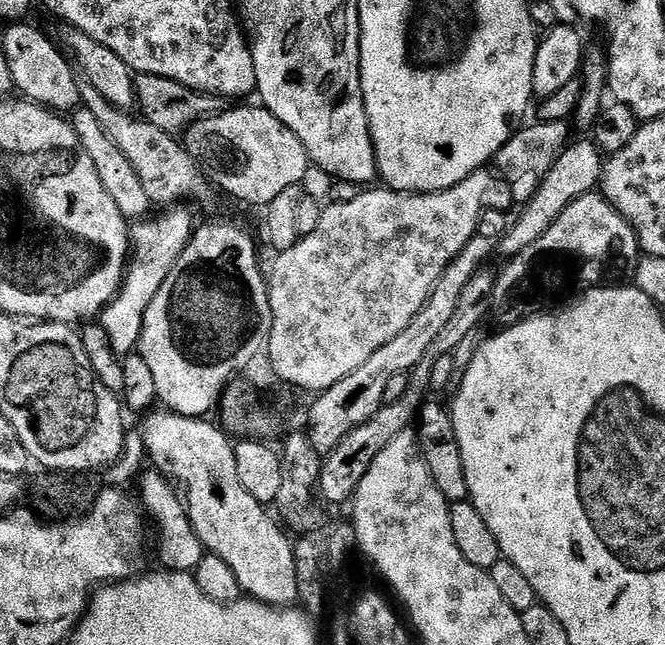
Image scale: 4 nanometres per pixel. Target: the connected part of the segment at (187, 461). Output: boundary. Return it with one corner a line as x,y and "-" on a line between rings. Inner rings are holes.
171,410
156,411
149,411
143,417
144,428
139,429
144,440
144,451
151,467
178,489
193,534
197,536
203,551
226,562
226,566
234,572
234,578
237,579
240,591
245,597
273,606
295,605
299,592
298,578
295,576
293,541
274,519
273,513
260,504
258,498
251,496
246,491
246,486
242,486
242,481
238,479
238,464
234,462
236,449
233,441
228,441
229,433
223,427
215,428
208,420
195,420
197,417
192,414

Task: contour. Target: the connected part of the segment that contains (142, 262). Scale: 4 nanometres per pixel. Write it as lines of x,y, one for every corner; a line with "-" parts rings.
172,206
158,216
151,215
129,227
129,259
124,279
116,295
105,305
98,323
107,334
111,350
119,356
133,353
140,343
144,314
166,280
174,262
181,256
194,231
191,214
184,206

